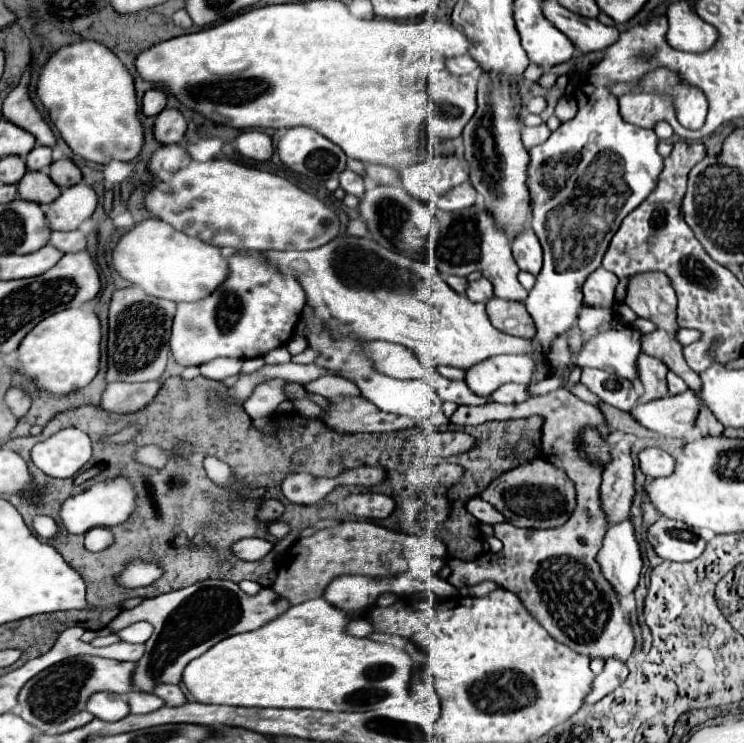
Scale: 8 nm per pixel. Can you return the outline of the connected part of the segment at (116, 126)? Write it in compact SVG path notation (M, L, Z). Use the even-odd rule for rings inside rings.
M84 39L52 53L40 69L36 95L76 155L102 165L112 159L130 161L138 157L144 131L138 121L134 81L120 59L102 43Z

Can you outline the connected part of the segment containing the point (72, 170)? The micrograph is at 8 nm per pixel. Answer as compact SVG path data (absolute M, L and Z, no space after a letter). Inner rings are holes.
M70 159L54 161L54 163L50 165L48 175L50 175L50 179L52 179L58 187L72 187L72 185L78 185L78 183L82 181L80 169L78 169Z

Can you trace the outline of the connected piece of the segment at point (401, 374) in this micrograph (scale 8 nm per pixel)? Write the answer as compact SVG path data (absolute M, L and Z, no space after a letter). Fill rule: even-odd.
M370 341L366 345L368 357L374 367L388 377L396 379L422 379L426 369L420 365L416 355L406 347L388 343L388 341Z

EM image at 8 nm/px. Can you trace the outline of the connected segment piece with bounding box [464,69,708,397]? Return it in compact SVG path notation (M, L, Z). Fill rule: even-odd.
M654 69L646 73L640 81L636 83L612 83L608 87L594 87L588 79L582 79L580 85L574 91L574 99L578 103L578 113L574 119L562 123L548 141L544 141L538 147L528 149L530 155L530 165L528 165L528 191L530 191L530 205L532 205L532 229L536 231L542 249L544 249L544 265L536 277L536 285L530 289L526 307L528 313L532 315L538 333L532 339L536 353L534 355L498 355L492 359L486 359L484 363L472 367L466 371L466 385L480 397L492 395L500 385L508 381L516 383L530 383L532 381L532 369L536 365L536 359L546 357L550 353L550 343L556 335L564 333L574 325L578 319L578 311L582 305L582 283L586 277L596 271L602 263L604 251L608 249L608 243L612 235L618 231L622 219L634 211L656 187L658 175L664 167L664 159L658 155L656 145L658 137L652 135L648 129L640 129L636 125L630 125L622 121L620 111L618 111L618 97L628 95L628 93L658 93L664 95L668 93L674 100L674 107L678 121L685 128L692 130L700 129L706 121L706 97L704 93L682 81L682 77L676 71L670 69Z

